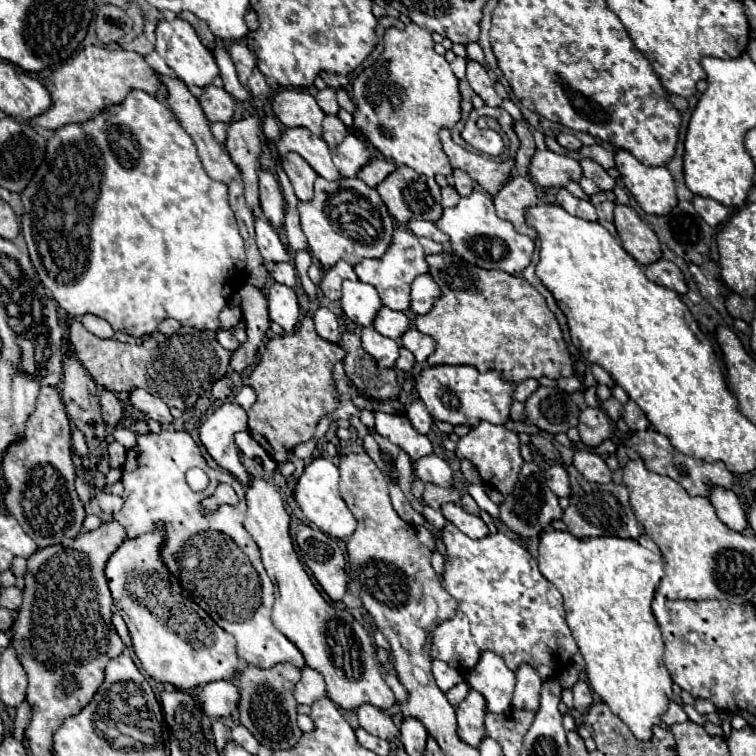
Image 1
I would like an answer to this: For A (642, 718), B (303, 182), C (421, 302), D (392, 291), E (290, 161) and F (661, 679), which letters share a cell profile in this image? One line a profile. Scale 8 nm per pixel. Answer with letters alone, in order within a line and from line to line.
A F
B E
C
D

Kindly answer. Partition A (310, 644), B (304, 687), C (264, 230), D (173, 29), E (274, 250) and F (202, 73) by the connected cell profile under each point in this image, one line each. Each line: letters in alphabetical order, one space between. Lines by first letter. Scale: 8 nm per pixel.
A
B
C E
D F

